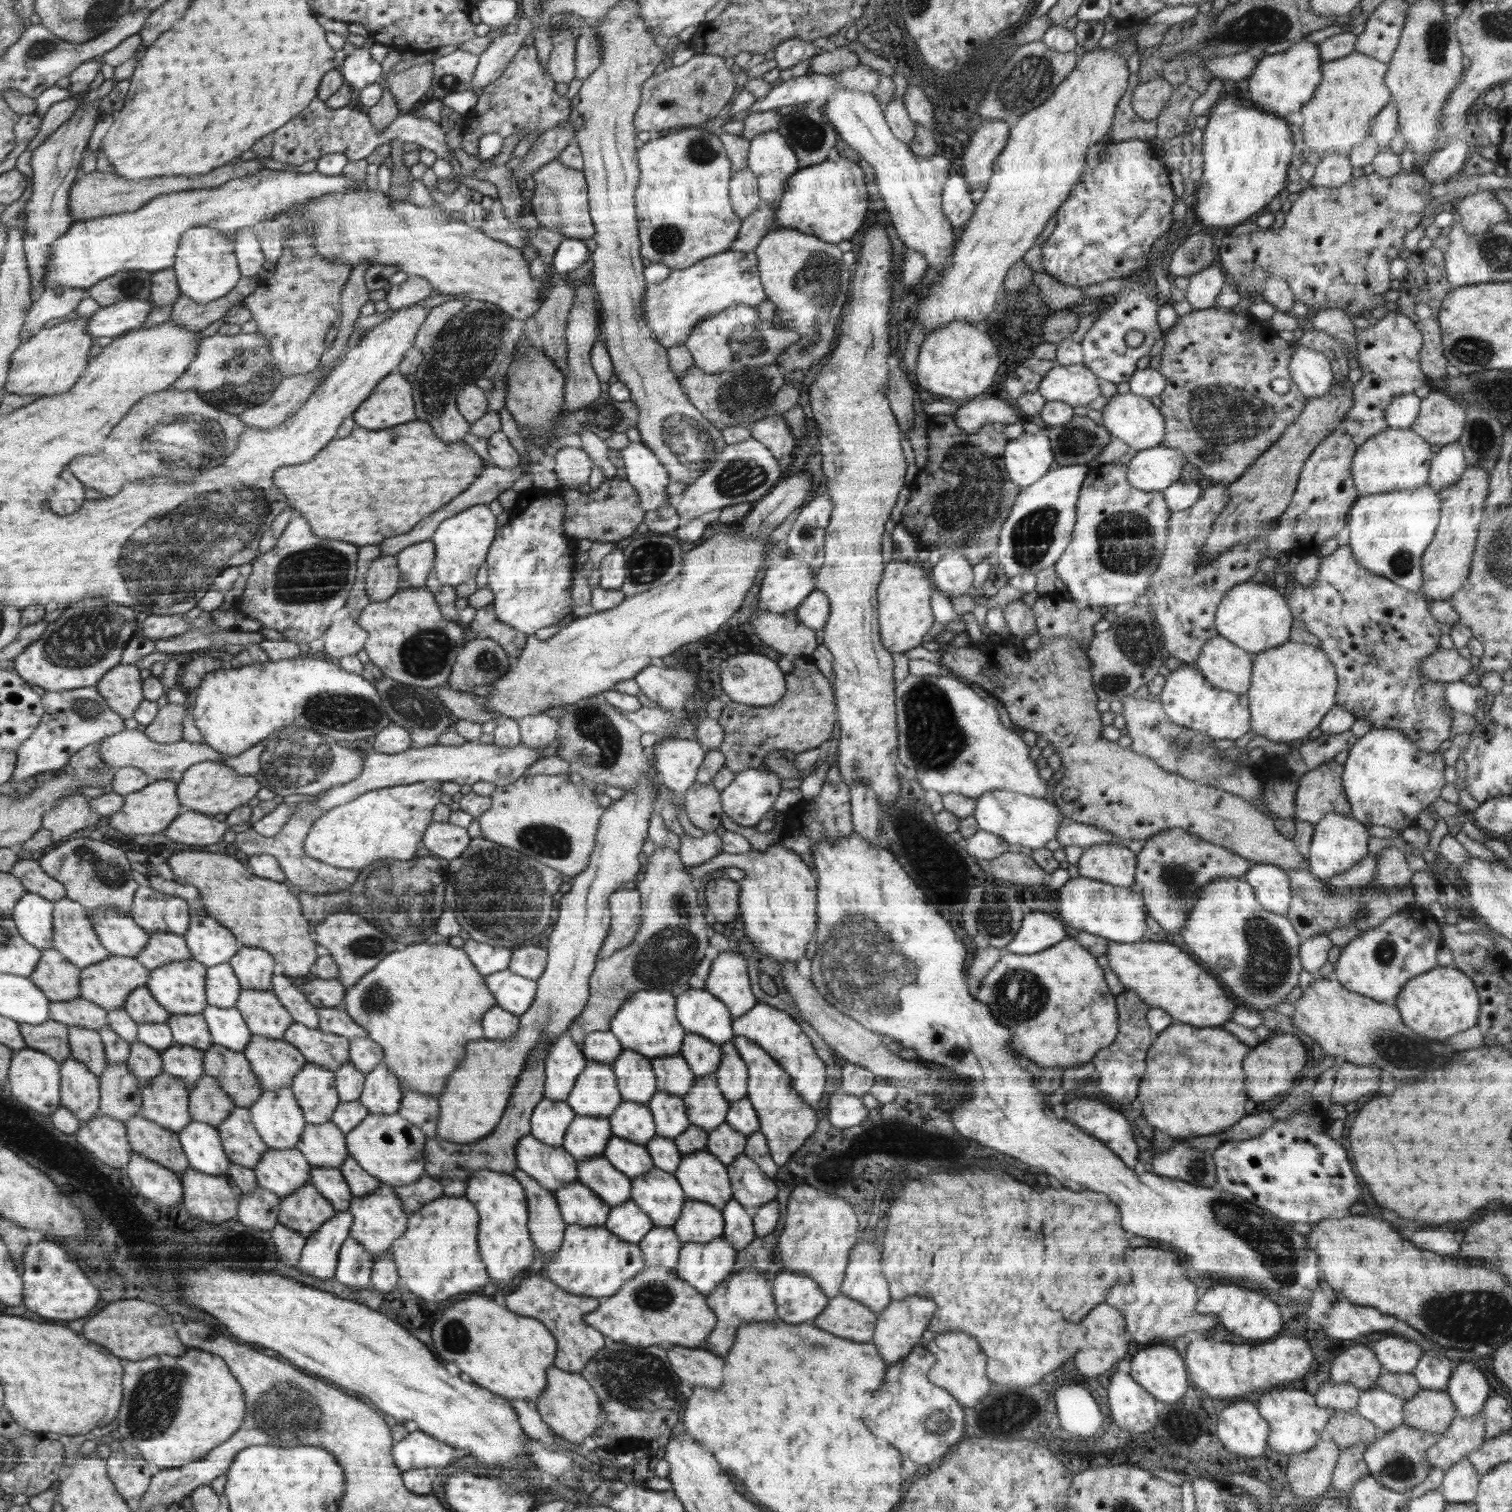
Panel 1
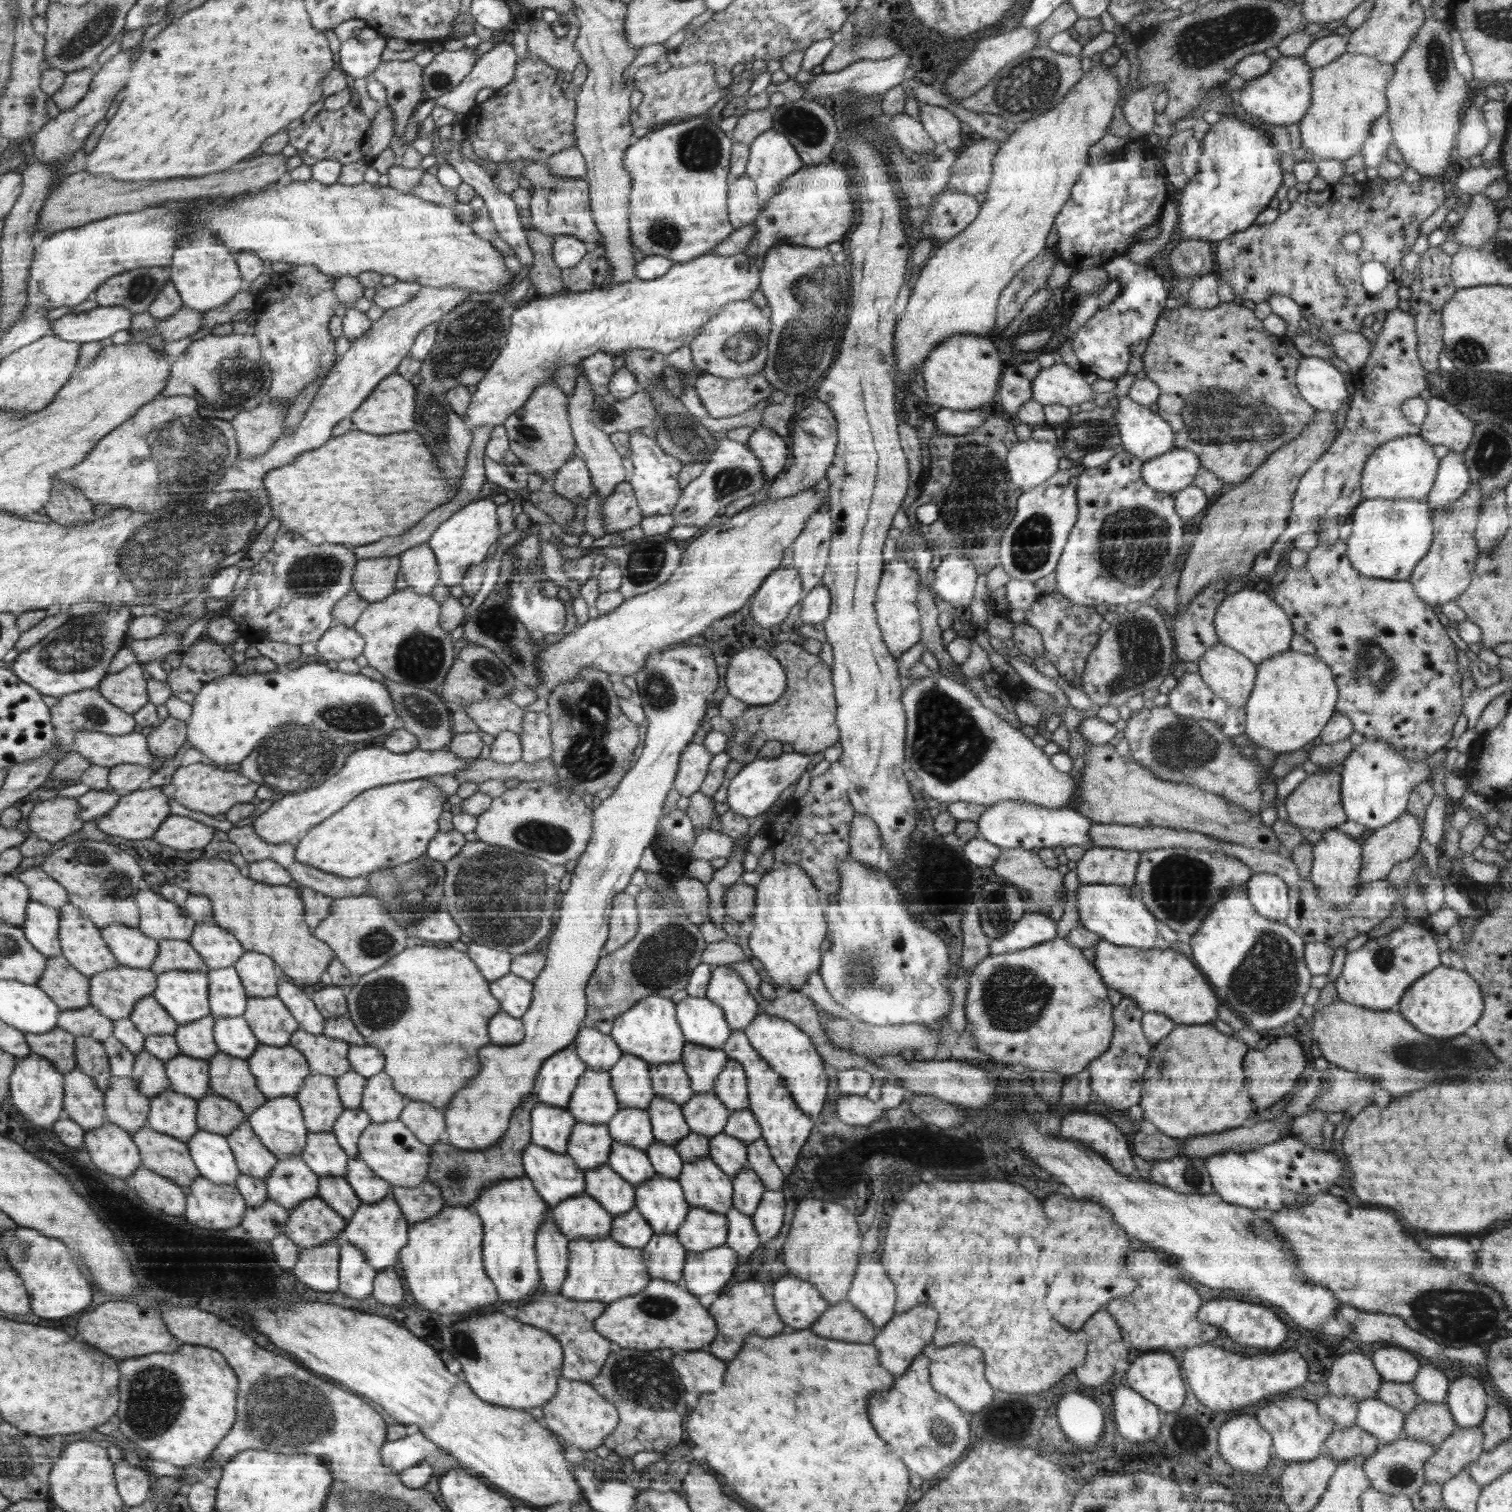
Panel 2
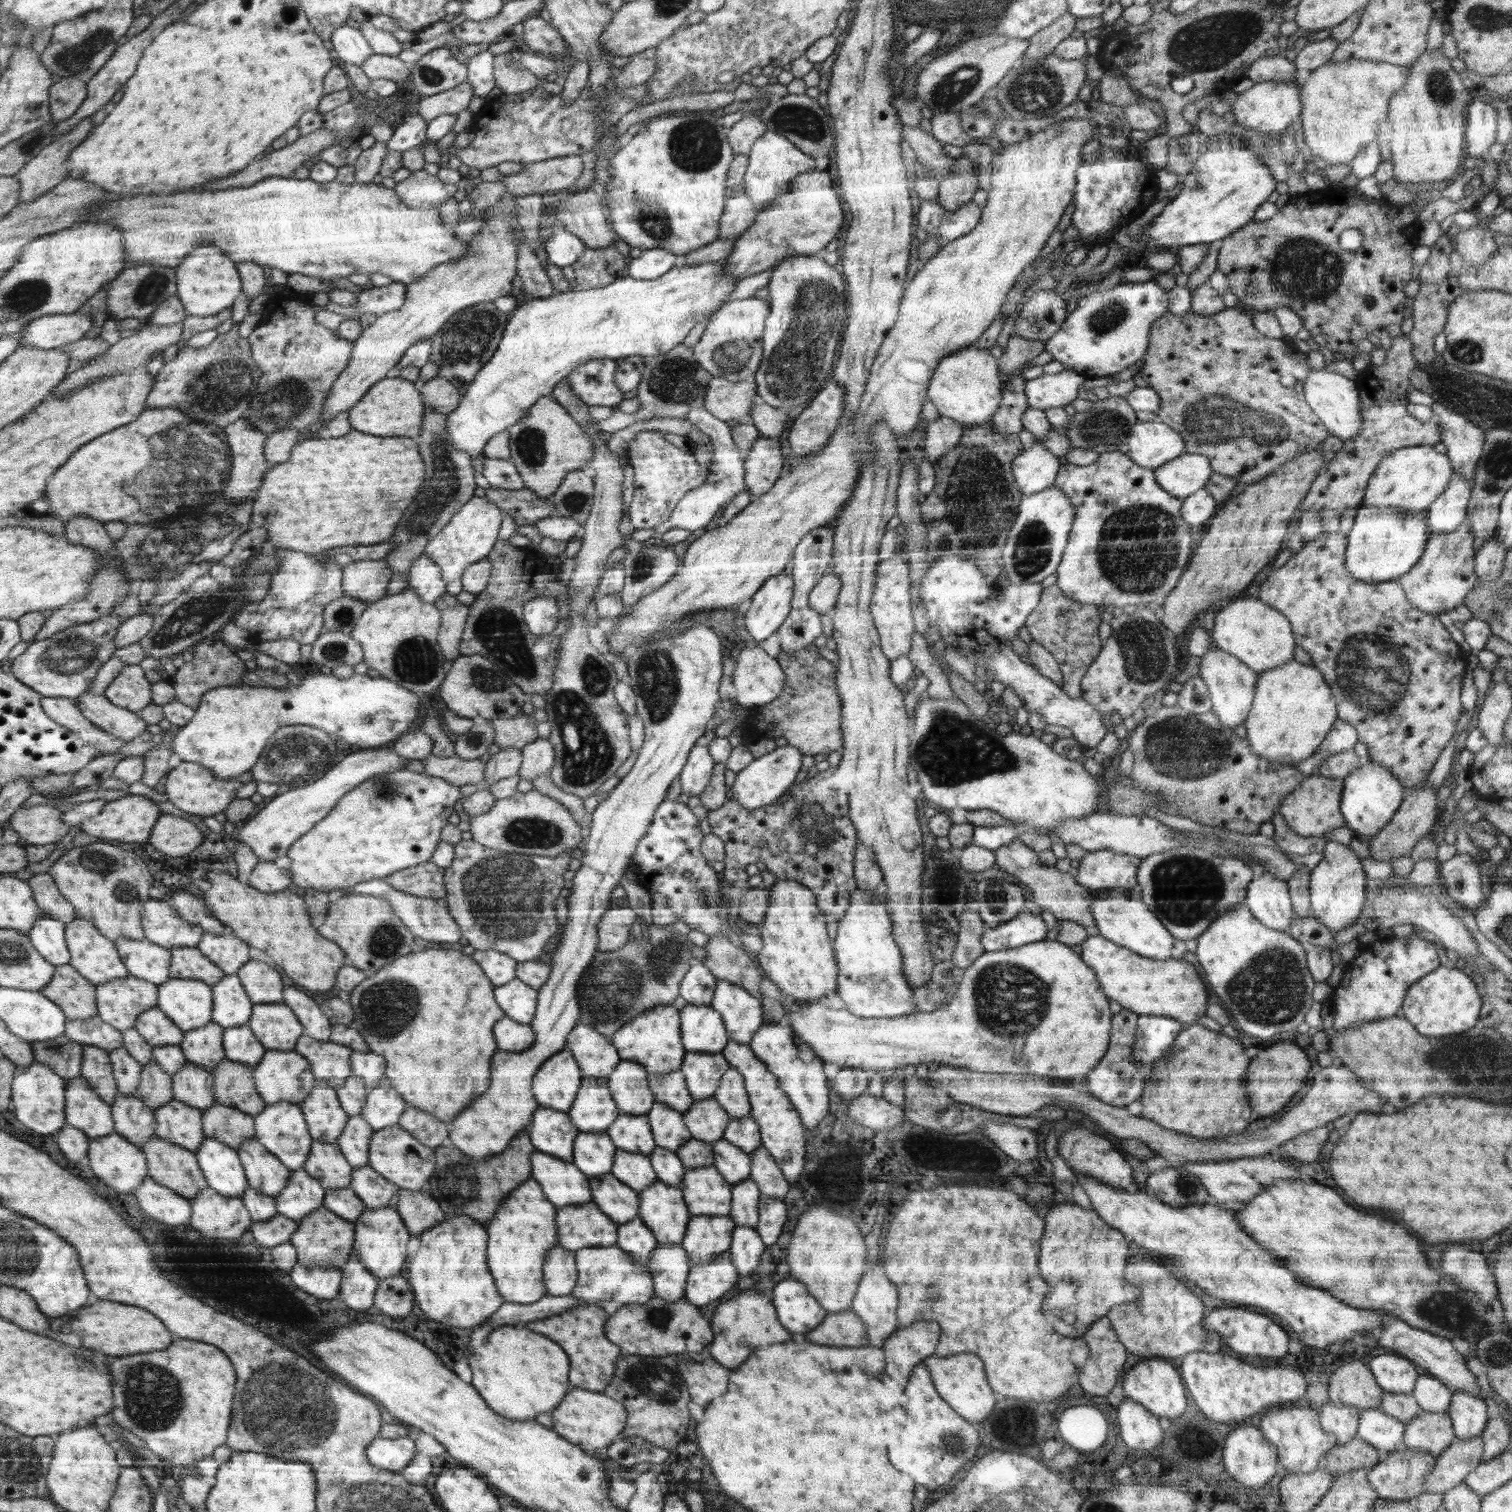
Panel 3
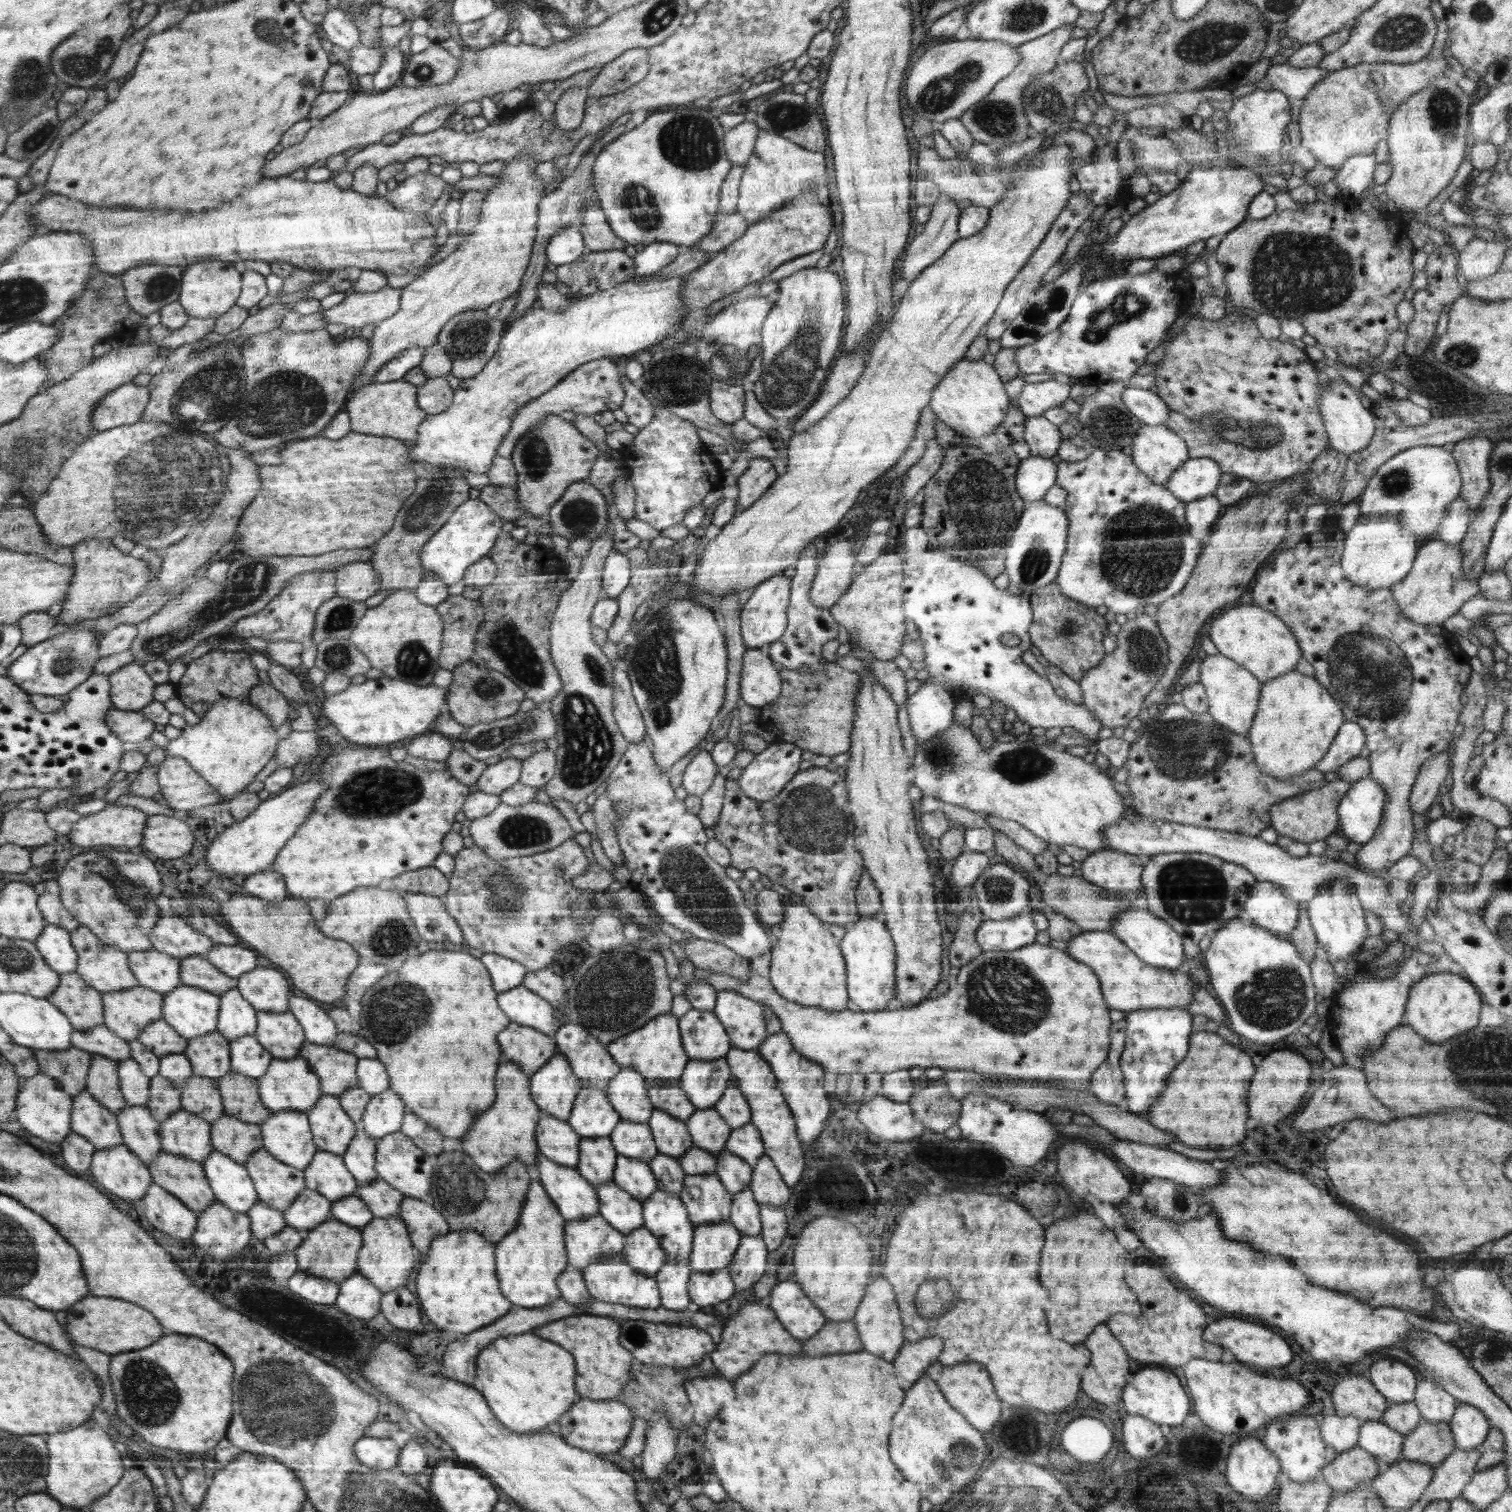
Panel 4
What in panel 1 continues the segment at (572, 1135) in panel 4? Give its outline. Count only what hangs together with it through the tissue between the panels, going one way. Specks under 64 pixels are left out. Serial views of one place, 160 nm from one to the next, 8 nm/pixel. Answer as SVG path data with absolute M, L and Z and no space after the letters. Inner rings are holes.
M547 1096L535 1106L532 1113L532 1136L552 1147L563 1147L563 1138L575 1120L575 1110L567 1101L549 1099Z

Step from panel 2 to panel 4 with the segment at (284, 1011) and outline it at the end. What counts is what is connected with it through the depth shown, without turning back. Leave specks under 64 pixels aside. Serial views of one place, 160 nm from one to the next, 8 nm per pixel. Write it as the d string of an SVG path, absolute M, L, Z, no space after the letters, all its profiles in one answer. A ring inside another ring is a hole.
M290 1011L258 1012L258 1028L255 1035L258 1041L278 1059L298 1056L300 1047L306 1042L299 1019Z

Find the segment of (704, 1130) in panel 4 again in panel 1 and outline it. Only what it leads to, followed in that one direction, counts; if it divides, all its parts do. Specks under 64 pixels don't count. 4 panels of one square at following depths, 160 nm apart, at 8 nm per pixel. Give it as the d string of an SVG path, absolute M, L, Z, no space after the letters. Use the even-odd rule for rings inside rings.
M715 1073L698 1077L683 1096L683 1103L690 1124L710 1131L724 1124L728 1108L731 1108Z

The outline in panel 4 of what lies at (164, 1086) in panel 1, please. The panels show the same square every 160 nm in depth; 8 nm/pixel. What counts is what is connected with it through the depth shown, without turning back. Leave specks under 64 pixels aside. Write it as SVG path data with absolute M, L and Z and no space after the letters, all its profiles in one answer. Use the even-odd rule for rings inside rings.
M181 1108L173 1112L161 1122L160 1128L161 1150L164 1153L180 1155L202 1164L215 1149L214 1144L211 1142L211 1123L190 1111Z

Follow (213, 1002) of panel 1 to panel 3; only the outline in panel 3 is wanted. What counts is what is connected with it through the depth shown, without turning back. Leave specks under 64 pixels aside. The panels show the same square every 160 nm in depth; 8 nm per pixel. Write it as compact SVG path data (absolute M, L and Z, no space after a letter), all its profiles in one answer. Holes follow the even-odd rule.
M238 973L224 975L223 980L214 985L214 1016L213 1021L220 1023L225 1029L246 1025L254 1012L254 1004L248 998L247 991L241 982Z

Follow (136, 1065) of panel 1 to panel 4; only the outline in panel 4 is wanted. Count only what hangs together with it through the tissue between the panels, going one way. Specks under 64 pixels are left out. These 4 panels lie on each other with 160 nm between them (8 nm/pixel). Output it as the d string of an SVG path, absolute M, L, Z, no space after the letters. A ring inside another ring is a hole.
M162 1075L149 1079L149 1095L146 1107L159 1123L181 1109L181 1089Z

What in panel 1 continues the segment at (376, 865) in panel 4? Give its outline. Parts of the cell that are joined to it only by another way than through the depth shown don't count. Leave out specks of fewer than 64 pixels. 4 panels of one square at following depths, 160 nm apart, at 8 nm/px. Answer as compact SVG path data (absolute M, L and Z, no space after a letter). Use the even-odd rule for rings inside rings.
M433 781L370 790L355 801L337 806L314 821L304 841L304 852L336 868L364 870L372 862L385 858L410 861L420 852L426 828L434 820L441 792L432 788Z

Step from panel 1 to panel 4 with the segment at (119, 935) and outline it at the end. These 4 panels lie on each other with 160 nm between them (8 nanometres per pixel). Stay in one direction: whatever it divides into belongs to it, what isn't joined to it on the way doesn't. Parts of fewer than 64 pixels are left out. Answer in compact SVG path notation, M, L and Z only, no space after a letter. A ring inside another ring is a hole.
M154 948L129 952L127 957L140 986L165 995L182 984L182 962L178 957Z

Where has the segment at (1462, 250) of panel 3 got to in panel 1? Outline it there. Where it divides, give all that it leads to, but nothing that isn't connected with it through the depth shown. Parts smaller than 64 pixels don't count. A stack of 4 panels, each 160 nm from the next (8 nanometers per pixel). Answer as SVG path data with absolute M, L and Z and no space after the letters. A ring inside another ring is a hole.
M1482 190L1472 196L1457 198L1456 209L1461 216L1461 225L1470 234L1483 233L1496 228L1499 222L1511 216L1506 207L1490 190Z

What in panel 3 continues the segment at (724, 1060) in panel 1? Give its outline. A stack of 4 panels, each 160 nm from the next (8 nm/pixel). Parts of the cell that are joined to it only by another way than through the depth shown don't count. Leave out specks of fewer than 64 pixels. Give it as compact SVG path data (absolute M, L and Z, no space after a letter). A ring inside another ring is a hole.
M732 1066L722 1075L712 1097L732 1115L733 1119L745 1117L751 1111L744 1077Z

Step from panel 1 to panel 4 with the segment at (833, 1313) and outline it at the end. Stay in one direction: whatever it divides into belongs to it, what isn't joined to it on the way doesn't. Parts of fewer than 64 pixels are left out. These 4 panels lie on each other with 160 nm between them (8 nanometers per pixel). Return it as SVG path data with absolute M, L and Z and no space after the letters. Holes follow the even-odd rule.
M853 1320L830 1321L814 1336L808 1338L808 1354L824 1356L836 1352L862 1351L862 1338Z

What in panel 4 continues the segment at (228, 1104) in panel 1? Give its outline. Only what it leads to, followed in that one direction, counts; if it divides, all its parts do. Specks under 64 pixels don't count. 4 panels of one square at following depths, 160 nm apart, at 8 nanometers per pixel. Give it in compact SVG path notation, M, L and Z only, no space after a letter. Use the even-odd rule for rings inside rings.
M224 1114L211 1122L211 1142L217 1151L246 1164L255 1150L263 1148L262 1126Z

